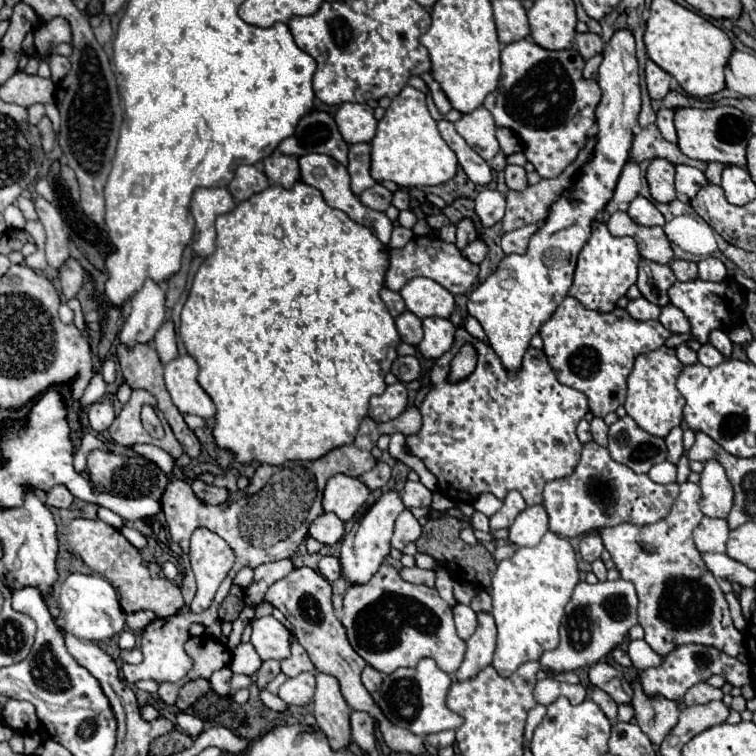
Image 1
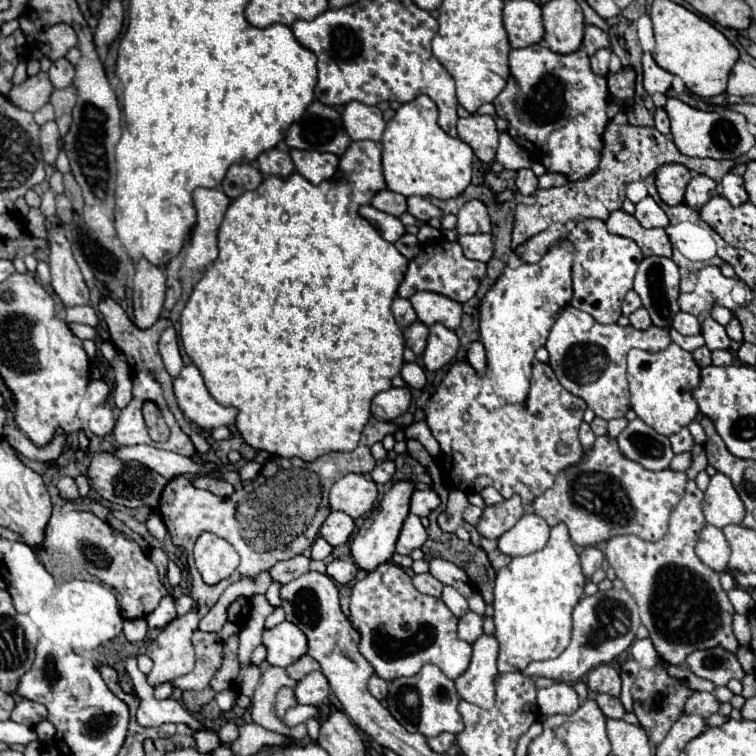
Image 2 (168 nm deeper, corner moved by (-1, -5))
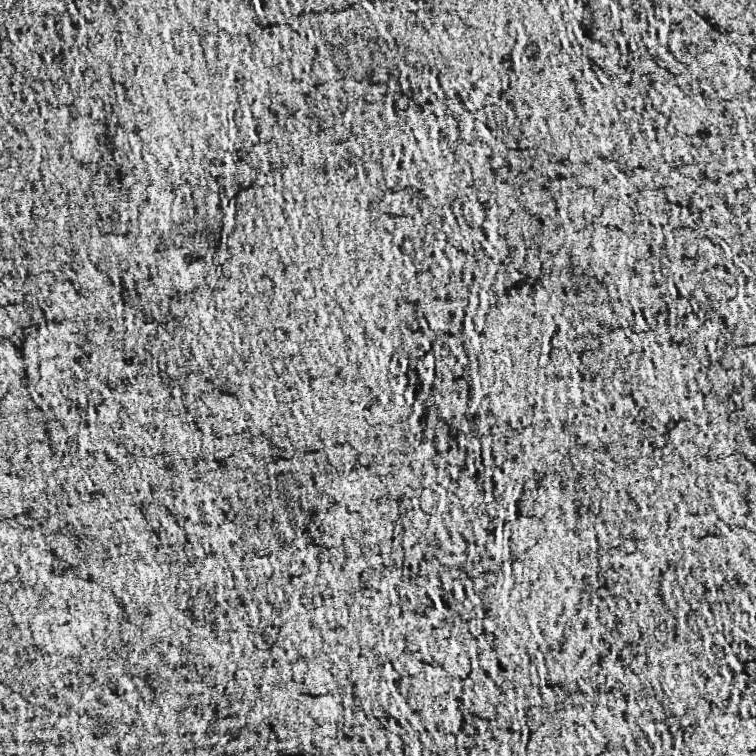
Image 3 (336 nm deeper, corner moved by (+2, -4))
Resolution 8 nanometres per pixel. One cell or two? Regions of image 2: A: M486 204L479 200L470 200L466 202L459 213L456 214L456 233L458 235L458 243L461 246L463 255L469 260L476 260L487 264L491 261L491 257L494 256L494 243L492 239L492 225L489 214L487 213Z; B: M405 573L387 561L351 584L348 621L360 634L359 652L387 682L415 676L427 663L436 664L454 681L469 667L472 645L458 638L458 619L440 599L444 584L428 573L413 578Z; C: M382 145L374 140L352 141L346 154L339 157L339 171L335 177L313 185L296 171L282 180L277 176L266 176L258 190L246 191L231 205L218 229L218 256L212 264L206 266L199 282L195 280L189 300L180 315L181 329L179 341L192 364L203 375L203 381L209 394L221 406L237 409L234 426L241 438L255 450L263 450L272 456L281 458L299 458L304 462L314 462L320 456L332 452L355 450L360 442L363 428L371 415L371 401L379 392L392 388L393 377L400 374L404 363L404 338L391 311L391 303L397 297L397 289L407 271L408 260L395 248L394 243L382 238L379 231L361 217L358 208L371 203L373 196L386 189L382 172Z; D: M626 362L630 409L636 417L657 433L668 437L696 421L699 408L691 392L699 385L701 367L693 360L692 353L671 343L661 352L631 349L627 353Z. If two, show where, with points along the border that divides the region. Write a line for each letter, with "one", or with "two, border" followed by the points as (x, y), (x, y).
A: two, border (489, 233), (473, 233), (458, 235)
B: two, border (412, 578), (411, 582), (421, 592), (439, 597)
C: one
D: one

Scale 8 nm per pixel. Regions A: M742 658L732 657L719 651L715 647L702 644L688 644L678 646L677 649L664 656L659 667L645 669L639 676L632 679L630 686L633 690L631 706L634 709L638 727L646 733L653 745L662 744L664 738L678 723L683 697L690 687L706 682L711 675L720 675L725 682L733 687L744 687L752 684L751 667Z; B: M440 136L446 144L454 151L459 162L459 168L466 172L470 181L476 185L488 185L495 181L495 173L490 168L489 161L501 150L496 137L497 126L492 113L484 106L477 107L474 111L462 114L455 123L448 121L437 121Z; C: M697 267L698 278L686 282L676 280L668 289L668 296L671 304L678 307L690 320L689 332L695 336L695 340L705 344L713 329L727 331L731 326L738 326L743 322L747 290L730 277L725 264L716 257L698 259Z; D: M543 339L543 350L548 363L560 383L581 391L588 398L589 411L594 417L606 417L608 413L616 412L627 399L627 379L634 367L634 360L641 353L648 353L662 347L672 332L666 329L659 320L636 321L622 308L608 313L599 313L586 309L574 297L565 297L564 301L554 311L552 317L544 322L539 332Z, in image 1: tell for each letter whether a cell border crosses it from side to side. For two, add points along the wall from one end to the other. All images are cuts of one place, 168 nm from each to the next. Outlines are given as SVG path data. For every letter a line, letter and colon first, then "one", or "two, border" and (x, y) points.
A: two, border (639, 676), (638, 681), (649, 695), (663, 695), (679, 703)
B: two, border (454, 123), (454, 128), (460, 136), (488, 162)
C: two, border (729, 277), (718, 281), (698, 278)
D: one

